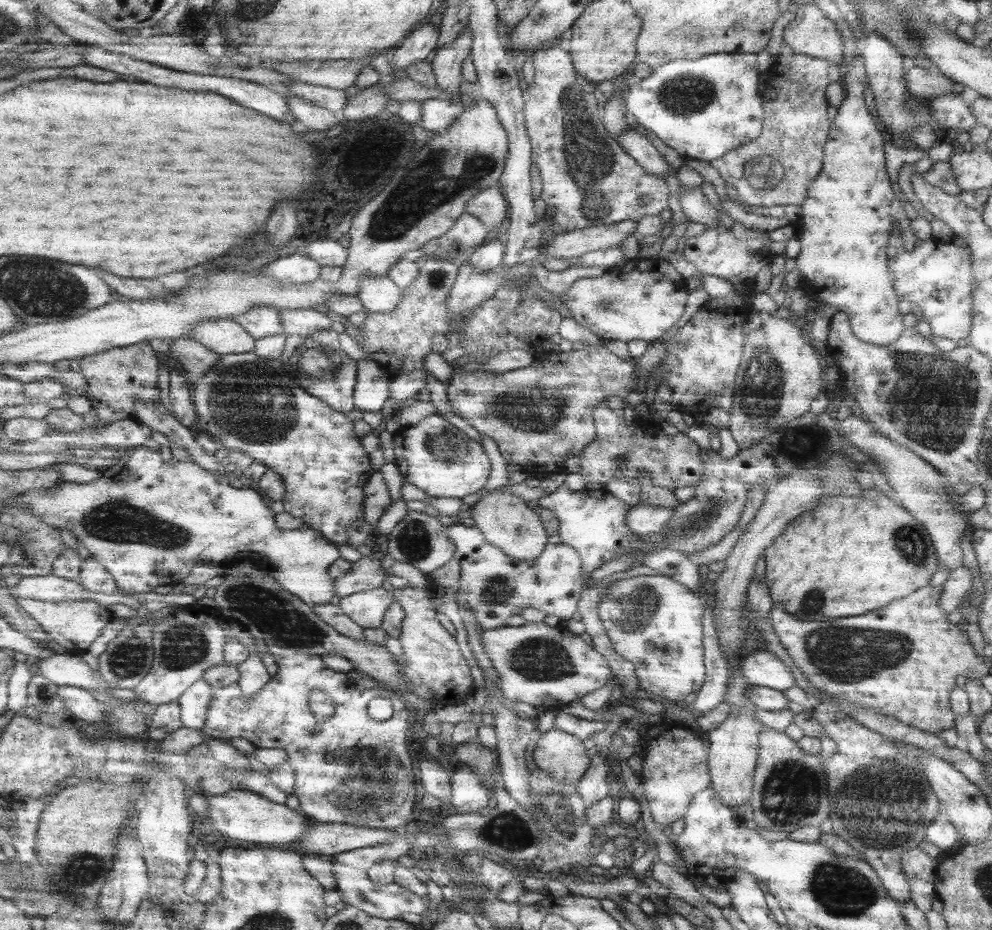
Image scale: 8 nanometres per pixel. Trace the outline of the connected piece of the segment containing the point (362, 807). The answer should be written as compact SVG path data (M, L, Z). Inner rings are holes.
M269 646L270 653L274 656L274 660L278 664L277 674L270 679L270 682L258 694L247 697L244 695L242 688L236 684L232 686L225 686L221 689L215 689L215 697L211 700L210 716L208 716L208 724L204 728L204 736L207 738L221 739L222 741L234 740L234 738L246 738L256 747L260 748L283 748L286 750L289 759L288 761L293 764L296 769L296 796L299 798L302 812L308 817L311 817L315 822L319 823L348 823L351 825L375 828L375 829L399 829L403 830L406 824L410 824L412 820L419 821L419 811L416 808L416 794L410 796L410 784L412 788L416 788L416 776L414 776L414 758L410 752L410 746L406 742L406 736L410 732L410 718L412 712L408 710L408 705L405 700L402 700L402 695L394 690L374 687L366 689L356 684L356 681L350 677L349 673L341 673L340 671L332 670L327 666L323 656L312 655L296 649L288 649L284 646ZM313 690L323 690L330 695L330 698L337 704L336 715L332 716L327 725L318 722L316 714L312 712L310 697ZM374 698L390 698L396 707L396 714L384 722L378 722L370 716L369 706Z

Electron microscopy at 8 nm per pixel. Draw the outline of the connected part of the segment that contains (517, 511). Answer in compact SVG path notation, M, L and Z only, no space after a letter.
M505 487L487 492L471 507L473 522L486 536L492 546L500 547L508 558L515 560L536 560L548 544L548 533L544 528L538 512L526 506L525 500L520 500Z

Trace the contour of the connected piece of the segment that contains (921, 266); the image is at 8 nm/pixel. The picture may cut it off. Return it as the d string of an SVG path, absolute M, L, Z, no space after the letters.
M892 229L888 246L886 246L889 273L893 276L893 285L900 301L908 301L914 306L920 320L926 321L931 328L932 336L948 338L964 343L972 328L972 257L968 248L961 248L954 243L942 243L932 238L915 244L912 251L906 251L901 245L896 229Z

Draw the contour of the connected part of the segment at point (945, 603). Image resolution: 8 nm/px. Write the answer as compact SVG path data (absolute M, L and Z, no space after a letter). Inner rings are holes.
M962 564L958 568L955 568L948 576L948 579L946 579L946 582L944 582L944 585L942 585L942 595L940 595L940 599L938 599L938 606L940 606L946 614L952 613L960 606L962 598L969 594L972 584L972 571L968 569L966 565Z

